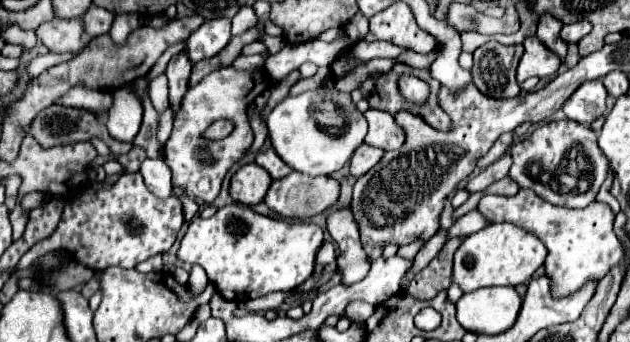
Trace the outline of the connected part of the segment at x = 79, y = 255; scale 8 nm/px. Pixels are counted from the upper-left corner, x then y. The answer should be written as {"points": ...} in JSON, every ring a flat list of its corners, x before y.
{"points":[[139,172,125,174,109,190,83,192,69,200,55,234,31,246,31,250,19,260,17,266,19,270,27,270,47,252,63,248,77,262,91,270,105,270,109,266,135,268,139,262,167,252,173,246,181,226,183,206,177,202,177,198,161,200,147,190]]}

